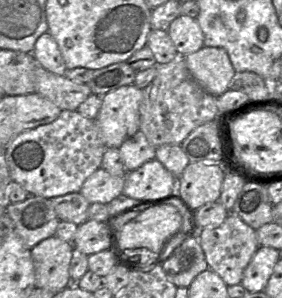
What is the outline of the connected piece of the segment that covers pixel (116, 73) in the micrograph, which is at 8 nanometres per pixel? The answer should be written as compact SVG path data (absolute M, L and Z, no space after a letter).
M126 61L114 63L100 69L88 69L88 82L93 94L101 98L109 91L134 83L136 73Z

